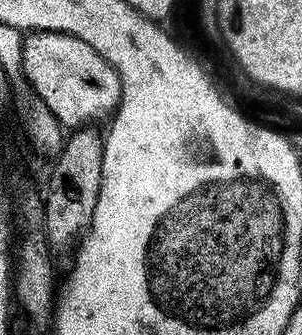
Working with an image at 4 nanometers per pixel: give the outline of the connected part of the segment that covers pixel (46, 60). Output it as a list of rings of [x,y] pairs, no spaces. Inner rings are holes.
[[[33,31],[24,36],[24,43],[22,45],[22,72],[24,78],[29,78],[29,83],[38,91],[40,102],[44,103],[50,111],[53,112],[53,116],[56,117],[57,122],[61,124],[62,128],[65,129],[77,129],[82,125],[80,123],[93,123],[96,119],[108,120],[110,116],[116,112],[117,104],[120,103],[122,93],[121,93],[121,78],[117,76],[116,66],[112,62],[109,63],[88,43],[85,39],[80,39],[77,35],[68,35],[65,31]]]

